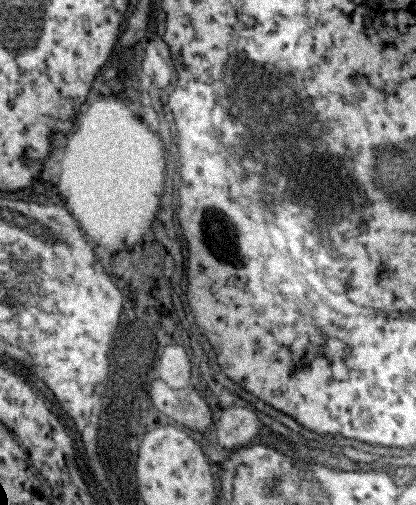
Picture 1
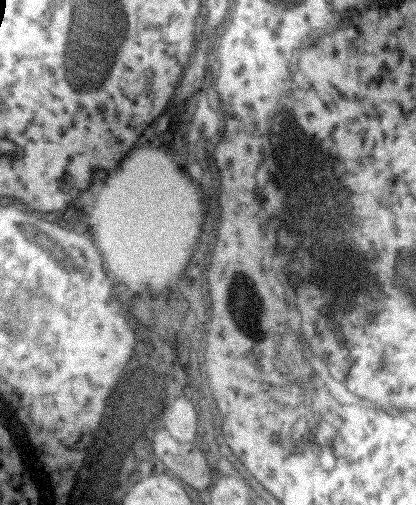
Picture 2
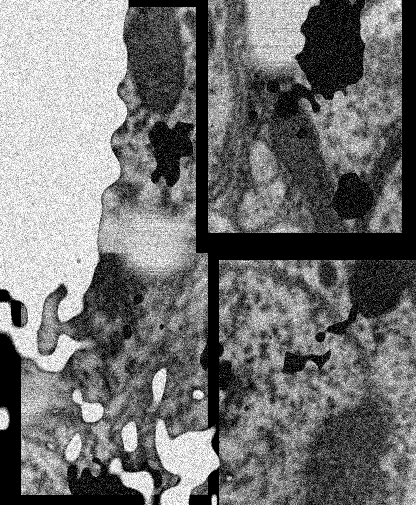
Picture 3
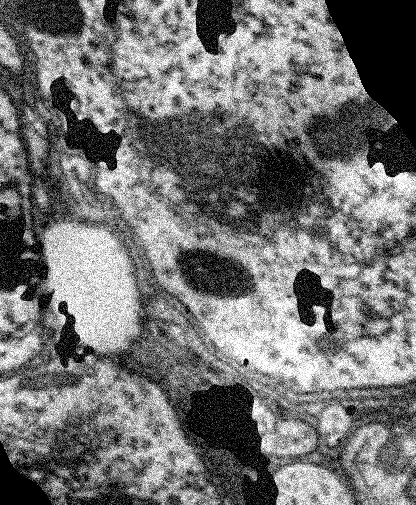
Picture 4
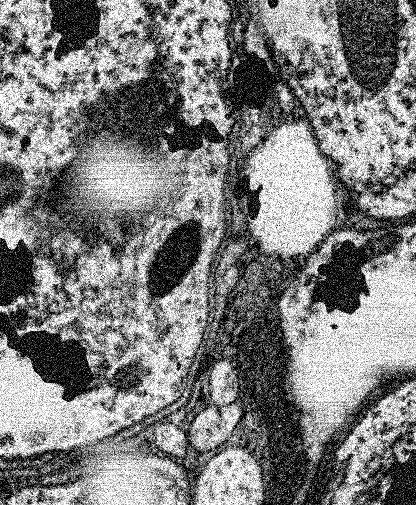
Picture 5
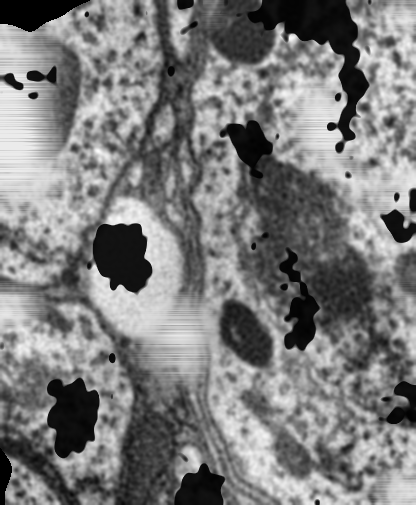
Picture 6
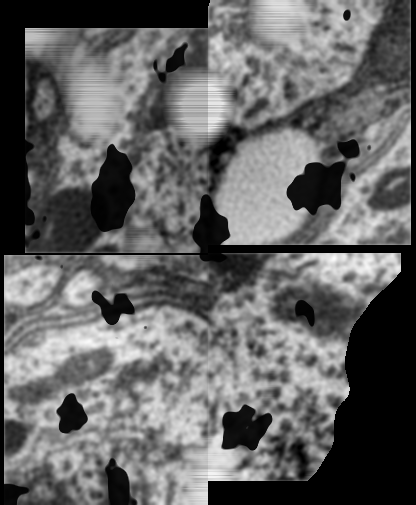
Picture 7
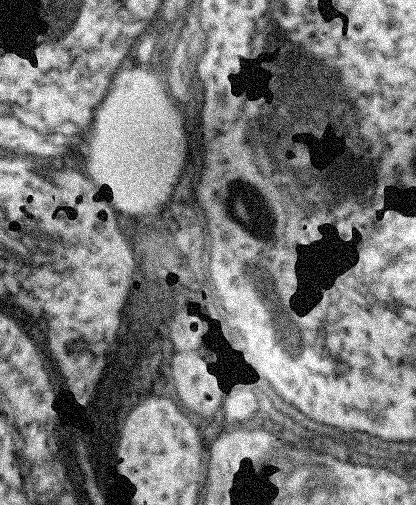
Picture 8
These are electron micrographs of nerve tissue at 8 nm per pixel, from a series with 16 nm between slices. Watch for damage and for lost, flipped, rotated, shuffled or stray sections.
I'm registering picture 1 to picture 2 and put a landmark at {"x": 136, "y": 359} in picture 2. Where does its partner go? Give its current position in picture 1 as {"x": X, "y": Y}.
{"x": 124, "y": 315}

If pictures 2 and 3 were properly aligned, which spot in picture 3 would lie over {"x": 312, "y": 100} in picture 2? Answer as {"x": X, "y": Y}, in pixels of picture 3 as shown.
{"x": 348, "y": 383}

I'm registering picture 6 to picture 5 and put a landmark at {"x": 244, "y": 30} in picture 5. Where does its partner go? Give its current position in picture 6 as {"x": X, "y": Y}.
{"x": 175, "y": 110}

